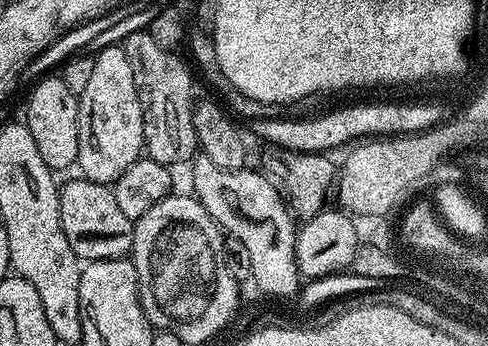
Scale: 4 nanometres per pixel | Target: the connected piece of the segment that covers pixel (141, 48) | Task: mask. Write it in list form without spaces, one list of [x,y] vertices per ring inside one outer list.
[[[147,31],[128,35],[120,43],[128,63],[132,63],[132,79],[140,99],[140,111],[144,119],[145,156],[167,167],[185,166],[193,162],[199,152],[196,131],[193,129],[195,102],[190,102],[191,66],[181,61],[173,49],[165,49],[152,39]]]

